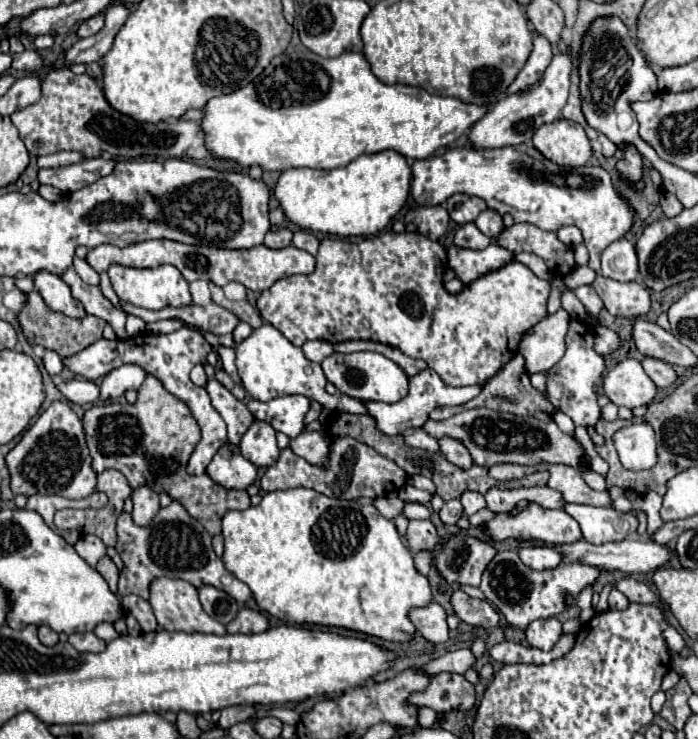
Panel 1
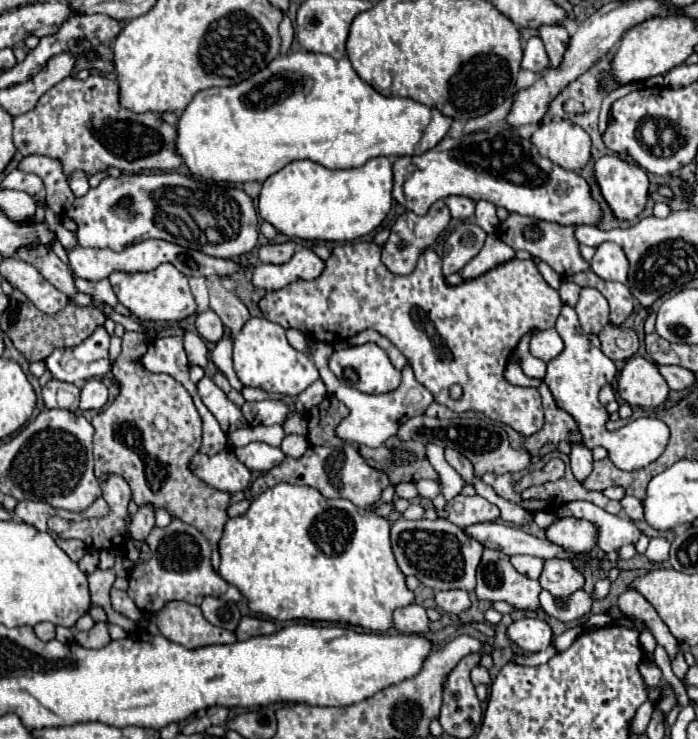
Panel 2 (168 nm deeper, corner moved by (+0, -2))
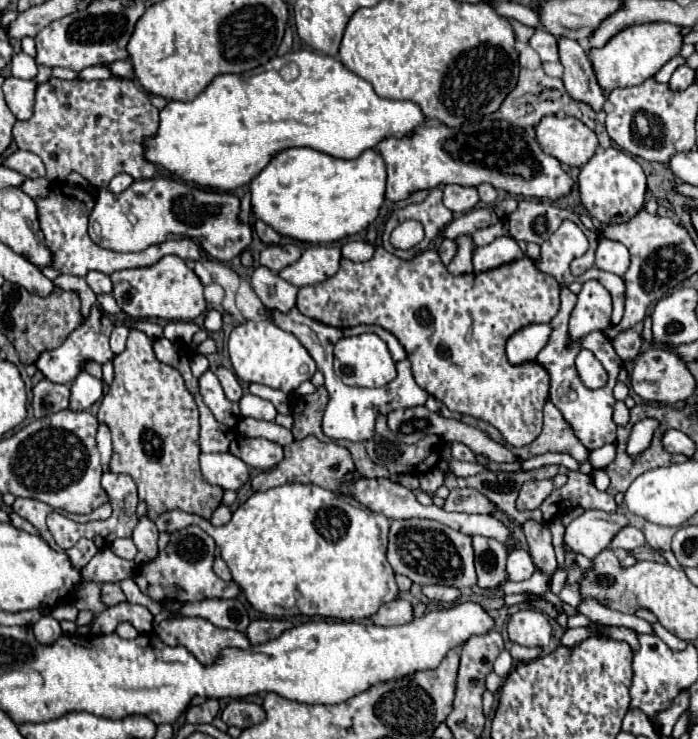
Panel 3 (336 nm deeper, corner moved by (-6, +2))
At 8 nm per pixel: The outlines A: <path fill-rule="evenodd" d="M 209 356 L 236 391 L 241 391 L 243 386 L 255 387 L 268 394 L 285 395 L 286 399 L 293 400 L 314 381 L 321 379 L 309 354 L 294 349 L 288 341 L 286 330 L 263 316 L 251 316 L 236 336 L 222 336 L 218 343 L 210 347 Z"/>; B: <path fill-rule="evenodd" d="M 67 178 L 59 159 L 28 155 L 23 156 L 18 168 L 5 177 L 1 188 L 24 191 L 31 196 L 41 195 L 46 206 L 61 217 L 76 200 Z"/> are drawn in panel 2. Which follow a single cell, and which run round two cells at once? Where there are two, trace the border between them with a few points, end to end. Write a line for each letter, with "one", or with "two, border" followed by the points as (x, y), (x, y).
A: two, border (233, 337), (232, 367), (235, 375), (243, 385)
B: two, border (17, 168), (37, 174), (41, 178), (43, 182), (41, 195)

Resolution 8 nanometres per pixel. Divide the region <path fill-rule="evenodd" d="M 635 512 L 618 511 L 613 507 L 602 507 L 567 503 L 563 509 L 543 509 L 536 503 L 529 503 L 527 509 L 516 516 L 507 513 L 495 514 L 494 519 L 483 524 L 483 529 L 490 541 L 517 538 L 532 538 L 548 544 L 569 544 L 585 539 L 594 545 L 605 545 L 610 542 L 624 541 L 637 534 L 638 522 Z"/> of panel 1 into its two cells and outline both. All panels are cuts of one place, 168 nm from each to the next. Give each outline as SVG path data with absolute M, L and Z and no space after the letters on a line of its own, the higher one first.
M567 502L563 511L578 521L583 539L594 545L624 541L637 534L639 520L635 512Z
M529 503L527 509L518 513L516 516L507 513L495 514L494 519L483 524L483 529L490 541L498 541L517 538L532 538L545 541L548 544L569 544L583 539L580 525L563 511L563 509L551 510L543 509L536 503Z

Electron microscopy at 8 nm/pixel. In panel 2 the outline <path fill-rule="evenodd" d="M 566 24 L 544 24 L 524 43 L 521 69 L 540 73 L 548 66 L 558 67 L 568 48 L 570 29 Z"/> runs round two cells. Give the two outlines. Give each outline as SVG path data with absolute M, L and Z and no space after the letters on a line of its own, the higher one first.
M544 24L535 31L535 34L540 36L540 39L544 42L551 67L558 67L560 62L563 62L571 33L570 29L566 31L567 27L566 24Z
M535 34L529 37L524 43L523 50L521 69L532 73L540 73L550 66L548 54L540 36Z

